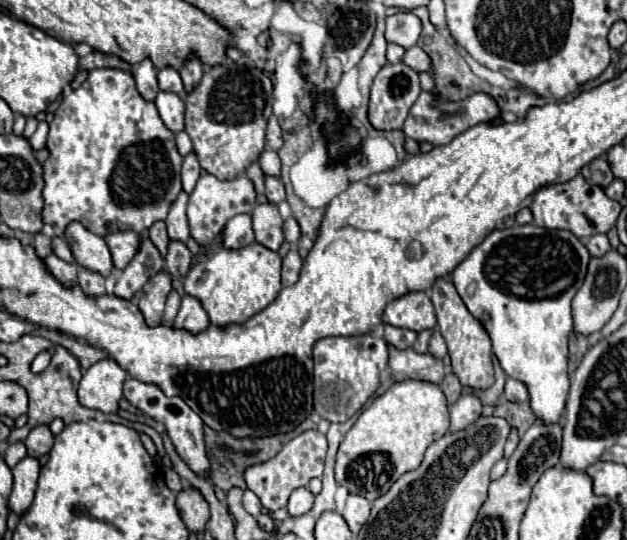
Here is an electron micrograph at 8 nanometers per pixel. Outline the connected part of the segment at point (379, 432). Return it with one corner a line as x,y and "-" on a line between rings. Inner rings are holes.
401,381
391,385
381,397
359,415
337,451
335,481
349,493
373,503
407,471
419,467
425,449
441,439
449,429
447,399
437,385
423,381

